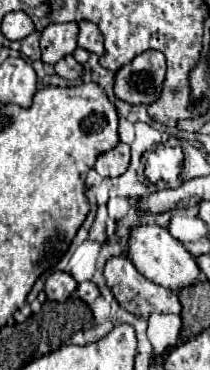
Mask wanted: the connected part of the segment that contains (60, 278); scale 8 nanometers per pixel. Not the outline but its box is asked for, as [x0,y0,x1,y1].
[46,272,78,302]

